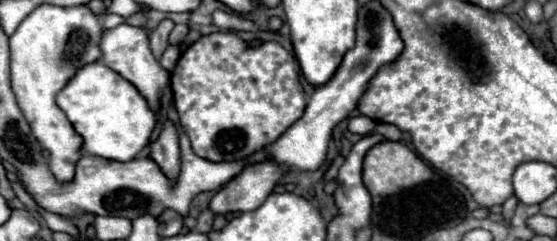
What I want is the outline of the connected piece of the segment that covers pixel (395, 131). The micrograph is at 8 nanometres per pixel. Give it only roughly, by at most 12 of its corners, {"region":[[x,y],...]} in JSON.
{"region":[[378,123],[375,131],[388,141],[399,141],[402,132],[392,124]]}

